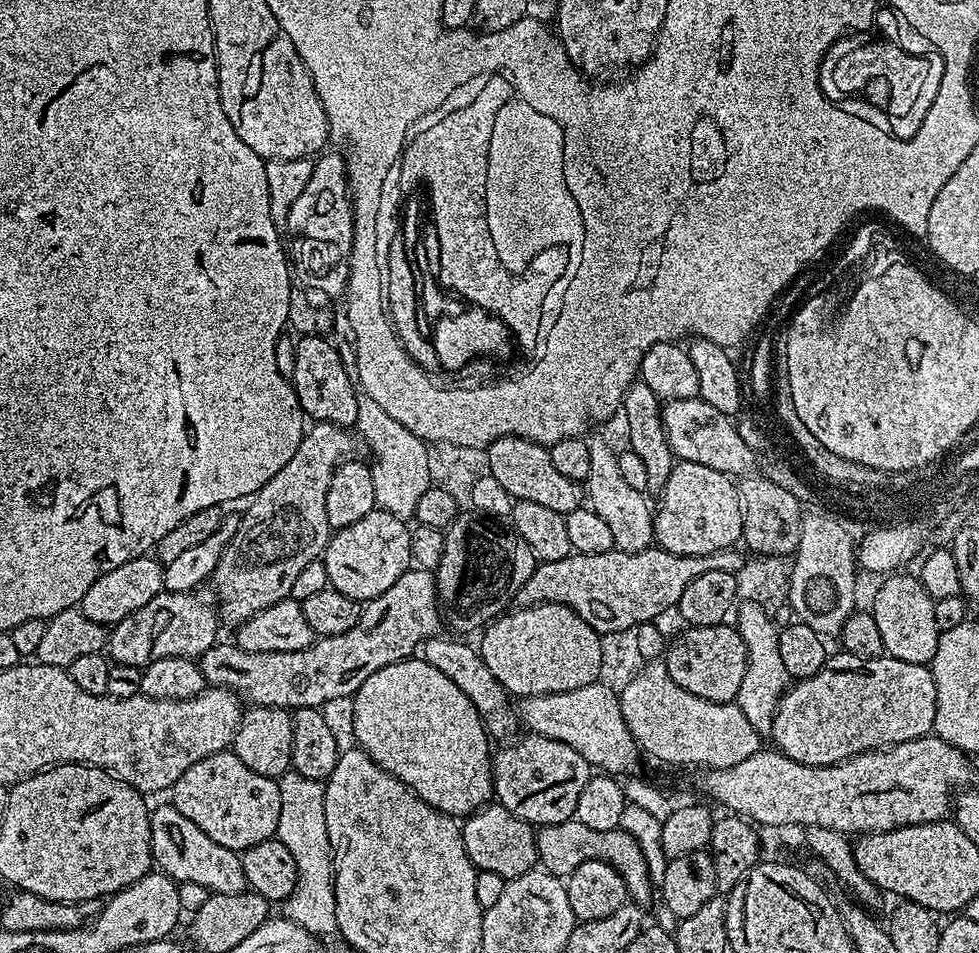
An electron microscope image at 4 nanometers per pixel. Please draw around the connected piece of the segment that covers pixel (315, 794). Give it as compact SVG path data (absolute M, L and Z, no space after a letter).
M291 770L279 777L282 810L278 814L278 830L275 839L281 840L294 854L296 863L296 888L282 908L286 916L301 924L306 931L315 934L336 932L336 857L330 846L330 834L326 834L326 802L324 786L314 778L302 778Z

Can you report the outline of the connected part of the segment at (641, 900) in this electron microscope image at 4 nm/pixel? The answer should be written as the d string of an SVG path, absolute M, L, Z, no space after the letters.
M575 818L557 824L543 825L536 834L536 859L543 871L561 878L574 874L574 870L578 870L582 862L601 860L614 866L614 870L622 874L622 882L635 903L641 906L653 903L654 885L650 878L650 870L646 866L646 858L642 858L642 849L638 842L634 842L634 838L630 838L630 834L626 834L626 830L620 827L614 830L594 830Z

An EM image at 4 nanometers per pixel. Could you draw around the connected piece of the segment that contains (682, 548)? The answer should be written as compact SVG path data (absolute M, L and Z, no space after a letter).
M676 462L673 472L667 479L663 489L658 493L660 505L654 508L652 525L656 531L654 540L659 547L670 554L683 556L709 556L715 552L723 552L739 545L742 540L742 510L740 509L740 489L733 477L722 474L718 470L710 470L710 466L702 466L698 462Z

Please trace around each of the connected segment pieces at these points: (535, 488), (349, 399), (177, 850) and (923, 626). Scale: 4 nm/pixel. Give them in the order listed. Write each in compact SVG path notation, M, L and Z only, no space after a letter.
M503 436L488 445L487 451L488 475L494 477L506 489L506 494L510 494L513 501L539 502L549 510L558 510L565 514L581 507L586 496L585 489L577 481L560 473L550 459L545 445L535 444L534 441L521 436Z
M300 336L292 352L290 383L296 392L305 417L321 424L337 424L351 429L358 413L358 388L353 373L344 365L340 352L331 344L328 336Z
M164 802L151 809L150 842L155 867L168 873L180 884L198 882L198 886L206 886L209 893L238 894L248 888L248 879L242 870L241 853L230 850L226 846L218 846L210 834L198 830L186 814L182 814L171 802Z
M892 574L880 584L880 589L872 596L870 611L874 622L878 622L878 631L882 633L882 646L885 653L902 662L931 665L934 650L938 650L938 622L934 622L936 601L927 593L921 577Z

